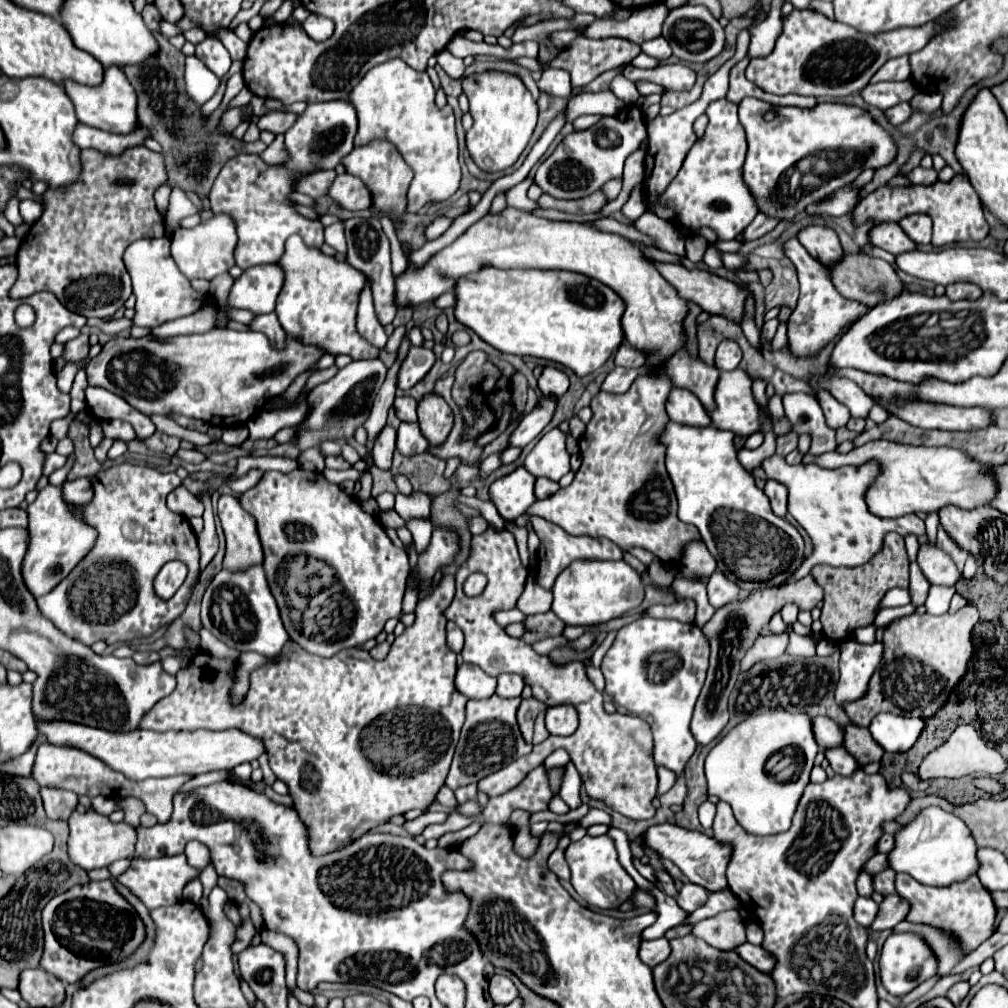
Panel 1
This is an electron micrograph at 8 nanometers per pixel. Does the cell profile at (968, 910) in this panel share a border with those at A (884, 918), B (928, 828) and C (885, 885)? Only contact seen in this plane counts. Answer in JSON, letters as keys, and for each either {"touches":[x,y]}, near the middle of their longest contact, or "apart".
{"A":{"touches":[905,901]},"B":{"touches":[930,885]},"C":{"touches":[894,882]}}

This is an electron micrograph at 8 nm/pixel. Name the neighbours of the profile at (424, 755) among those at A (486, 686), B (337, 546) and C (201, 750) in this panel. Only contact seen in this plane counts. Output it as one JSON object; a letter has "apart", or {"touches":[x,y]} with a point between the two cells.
{"A":{"touches":[456,687]},"B":{"touches":[318,655]},"C":{"touches":[209,729]}}

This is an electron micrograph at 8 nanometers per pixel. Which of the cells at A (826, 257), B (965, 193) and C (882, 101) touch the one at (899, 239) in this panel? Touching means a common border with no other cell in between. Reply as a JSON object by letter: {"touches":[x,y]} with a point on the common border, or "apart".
{"A":"apart","B":{"touches":[883,221]},"C":"apart"}

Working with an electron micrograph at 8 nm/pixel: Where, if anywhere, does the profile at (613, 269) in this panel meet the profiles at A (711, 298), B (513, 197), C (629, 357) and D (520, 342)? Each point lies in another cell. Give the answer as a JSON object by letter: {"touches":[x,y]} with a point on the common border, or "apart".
{"A":{"touches":[669,282]},"B":{"touches":[518,208]},"C":{"touches":[638,350]},"D":{"touches":[556,269]}}

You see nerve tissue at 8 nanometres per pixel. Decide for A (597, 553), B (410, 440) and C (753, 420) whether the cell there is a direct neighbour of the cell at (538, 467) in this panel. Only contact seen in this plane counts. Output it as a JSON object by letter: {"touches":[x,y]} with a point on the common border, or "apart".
{"A":"apart","B":"apart","C":"apart"}

